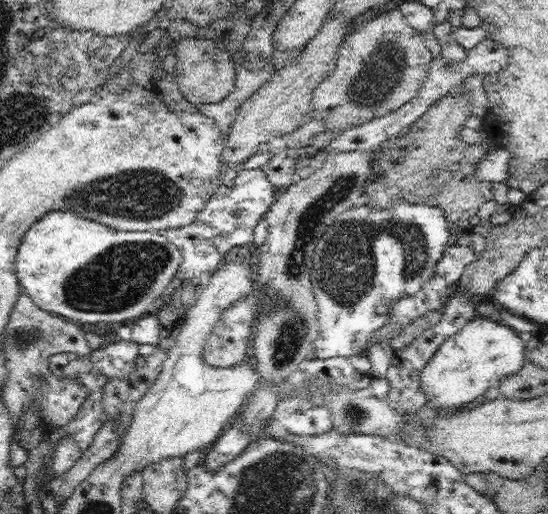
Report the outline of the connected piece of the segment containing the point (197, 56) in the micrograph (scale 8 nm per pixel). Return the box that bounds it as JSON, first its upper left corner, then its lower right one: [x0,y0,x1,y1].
[172,37,236,105]

